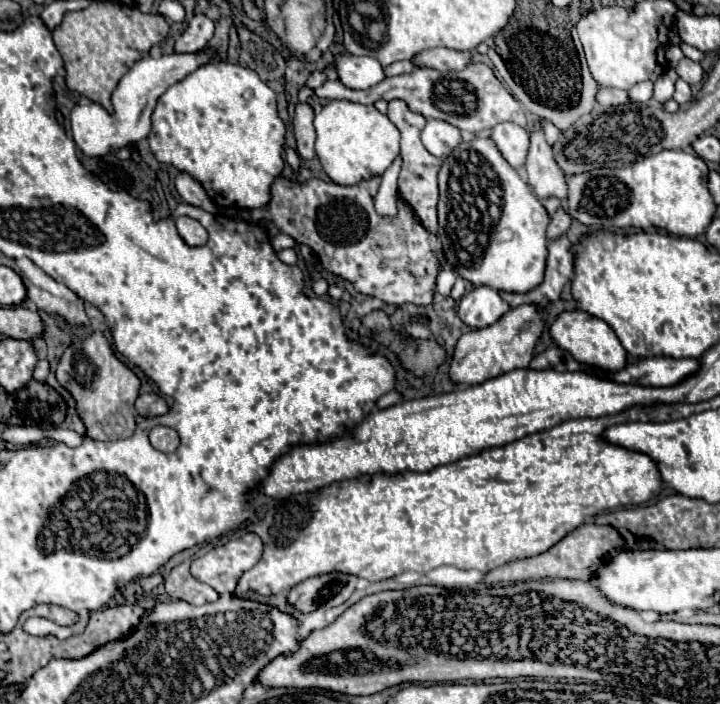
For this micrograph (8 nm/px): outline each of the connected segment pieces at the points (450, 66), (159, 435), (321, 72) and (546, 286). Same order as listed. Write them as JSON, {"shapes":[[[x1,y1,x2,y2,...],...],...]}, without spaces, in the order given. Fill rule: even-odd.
{"shapes":[[[436,47,436,49,426,49,420,51,412,57,412,65,416,67,430,67,430,69,438,69,438,71,456,71,456,69,464,69,468,65,468,61,472,59,472,51,466,53,458,53,446,47]],[[154,427,150,431,150,443,152,445,158,445,158,451,176,451,180,439,178,439,178,433,170,427]],[[332,63,326,65,324,69,316,69,316,71,312,71,310,77,306,79,306,87,316,89,316,87,320,87,322,83,326,83,326,69,332,69]],[[564,235,558,241,548,243,548,259,546,259,546,271,544,271,544,281,530,289,528,293,508,293,500,291,500,297,510,305,518,307,522,303,554,303,560,297,562,287,574,277,574,263,576,255,572,249,572,241]]]}

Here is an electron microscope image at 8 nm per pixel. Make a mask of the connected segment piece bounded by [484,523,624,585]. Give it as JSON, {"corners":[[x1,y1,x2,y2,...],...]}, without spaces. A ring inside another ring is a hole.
{"corners":[[584,523,580,527,576,527,574,531,570,531,564,539,560,539,556,545,552,545,546,553,540,553,536,557,528,557,528,559,518,559,518,561,510,561,506,565,500,565,498,569,492,569,486,573,484,583,486,585,494,585,494,583,524,583,528,579,556,579,556,577,564,577,564,579,590,579,594,569,600,567,604,557,614,557,616,553,620,553,622,547,622,539,620,535,612,529,612,527,600,527,594,523]]}

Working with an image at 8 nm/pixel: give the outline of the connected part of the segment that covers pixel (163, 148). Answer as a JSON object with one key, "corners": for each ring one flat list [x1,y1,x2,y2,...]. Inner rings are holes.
{"corners":[[210,63,168,87,158,99,152,113,148,143,158,161,172,165,178,171,192,173,216,205,256,209,270,201,270,185,284,169,284,133,286,127,276,111,276,95,266,83,260,81,256,71,236,63]]}

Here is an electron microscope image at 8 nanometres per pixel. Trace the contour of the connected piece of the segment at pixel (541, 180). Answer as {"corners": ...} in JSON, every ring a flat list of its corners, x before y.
{"corners":[[534,129,530,133,530,151,526,159,526,171,528,171,530,187,542,201,552,197,556,199,566,197,568,187,566,187,564,175,558,173,552,147,546,143,544,133,540,129]]}

